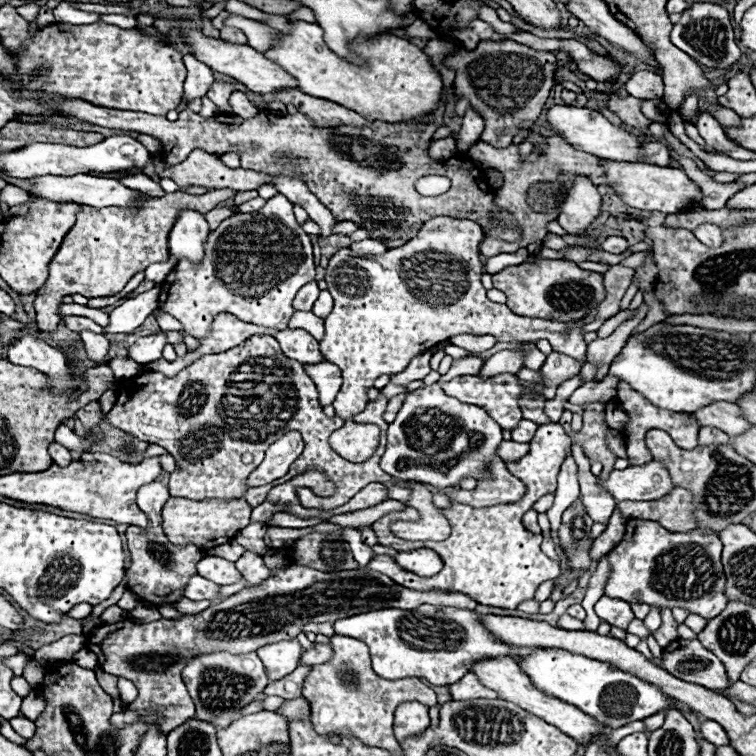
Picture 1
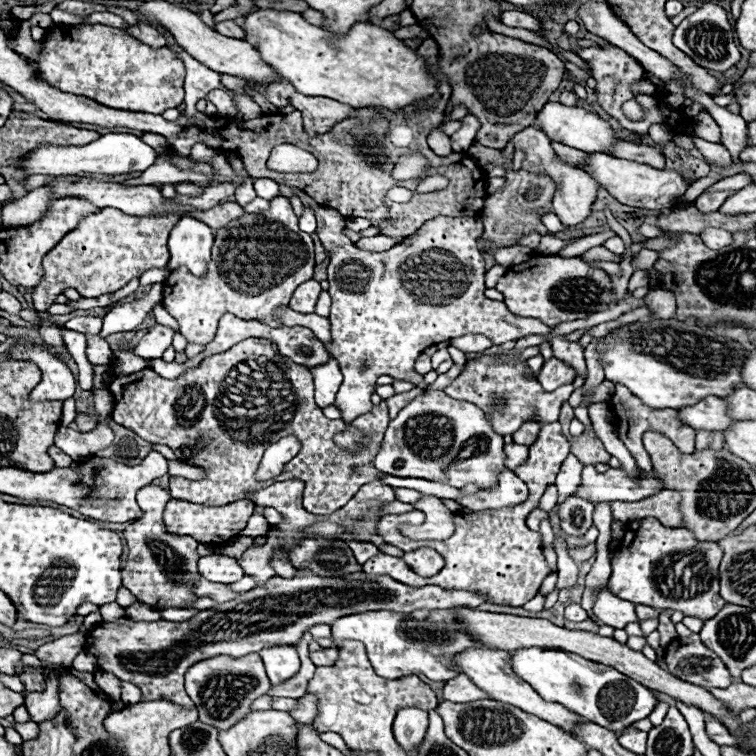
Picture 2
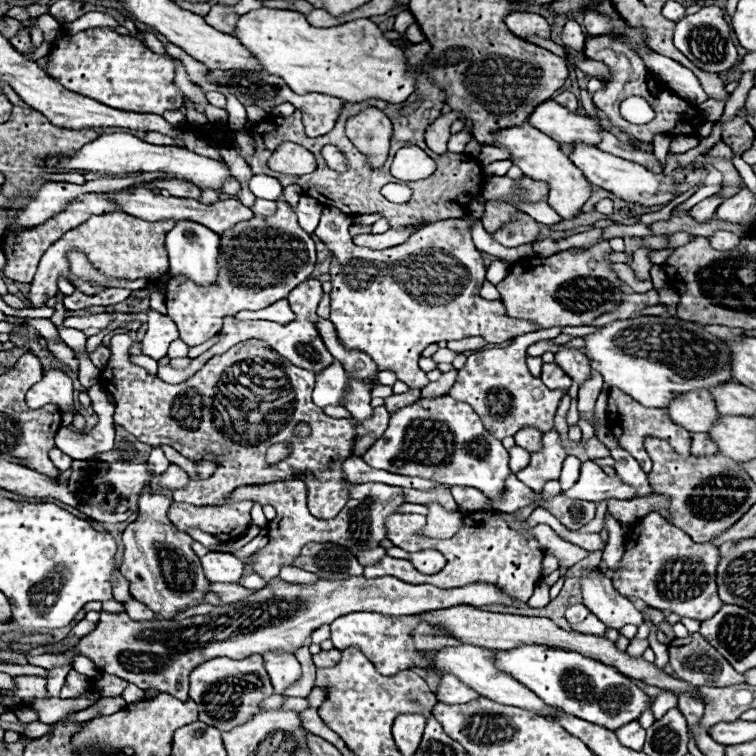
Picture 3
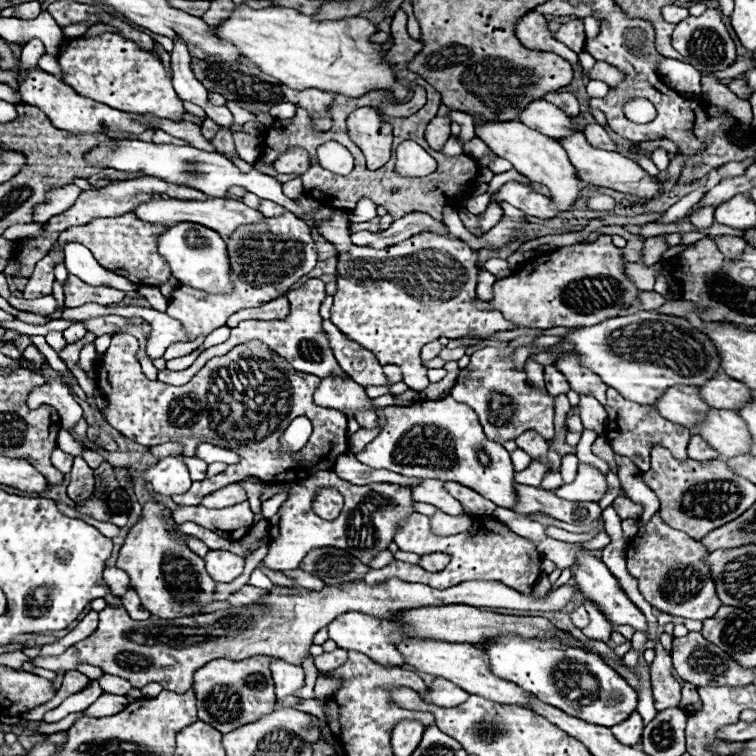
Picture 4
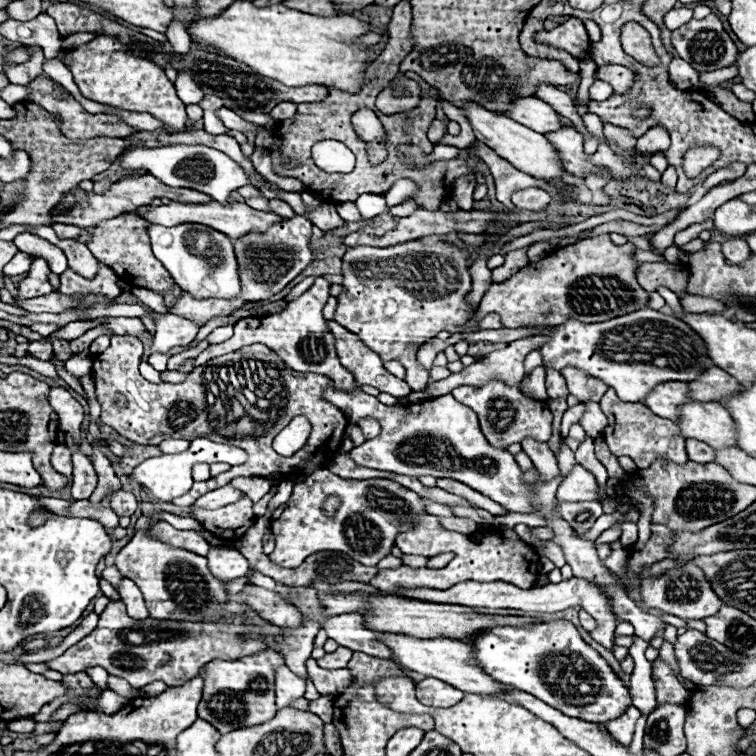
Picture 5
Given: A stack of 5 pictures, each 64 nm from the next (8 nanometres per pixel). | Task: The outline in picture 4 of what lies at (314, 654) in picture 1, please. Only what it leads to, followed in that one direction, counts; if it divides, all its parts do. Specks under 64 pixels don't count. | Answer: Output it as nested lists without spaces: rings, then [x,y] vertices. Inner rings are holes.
[[[336,648],[334,652],[324,652],[322,656],[316,656],[316,658],[314,658],[314,664],[316,664],[318,670],[330,672],[330,670],[340,668],[346,660],[348,660],[348,650]]]

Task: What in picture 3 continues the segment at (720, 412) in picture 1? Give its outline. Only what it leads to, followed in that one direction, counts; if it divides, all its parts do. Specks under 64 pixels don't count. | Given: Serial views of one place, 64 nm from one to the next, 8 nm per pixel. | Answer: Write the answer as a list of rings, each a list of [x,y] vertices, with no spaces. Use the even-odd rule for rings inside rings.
[[[708,390],[676,394],[666,410],[674,424],[684,426],[690,432],[706,432],[706,428],[710,428],[710,424],[720,416]]]

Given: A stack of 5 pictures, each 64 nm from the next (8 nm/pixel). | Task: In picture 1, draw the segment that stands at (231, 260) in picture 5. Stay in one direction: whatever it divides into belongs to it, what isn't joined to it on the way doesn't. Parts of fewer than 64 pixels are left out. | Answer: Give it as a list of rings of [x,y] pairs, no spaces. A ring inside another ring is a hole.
[[[184,210],[176,220],[174,228],[170,230],[170,238],[168,238],[170,254],[176,258],[176,262],[186,258],[192,264],[200,264],[206,254],[204,244],[208,240],[208,234],[210,228],[204,216],[194,210]]]

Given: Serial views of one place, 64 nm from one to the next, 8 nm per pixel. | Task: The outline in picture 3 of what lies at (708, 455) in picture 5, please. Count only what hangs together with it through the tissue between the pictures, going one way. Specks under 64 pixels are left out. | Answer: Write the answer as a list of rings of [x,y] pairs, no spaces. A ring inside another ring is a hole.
[[[694,434],[692,436],[692,446],[690,446],[692,456],[712,456],[716,452],[718,452],[716,444],[706,434]]]

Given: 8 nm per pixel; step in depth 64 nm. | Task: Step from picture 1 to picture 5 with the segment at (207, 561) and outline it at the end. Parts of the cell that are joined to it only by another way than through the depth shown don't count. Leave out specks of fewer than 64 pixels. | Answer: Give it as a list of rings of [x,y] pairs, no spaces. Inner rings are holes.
[[[210,548],[208,564],[216,578],[220,580],[234,580],[248,574],[250,564],[236,548]]]

